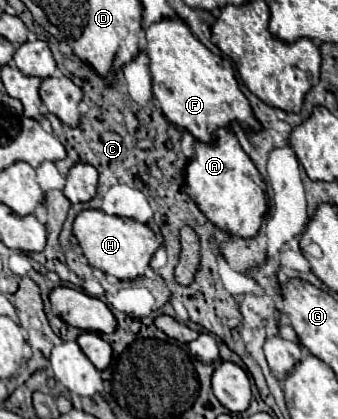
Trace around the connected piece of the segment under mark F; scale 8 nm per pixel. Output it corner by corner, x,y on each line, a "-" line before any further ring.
164,17
146,27
146,53
150,59
152,93
168,121
190,131
202,143
212,143
214,131
220,127
230,129
234,121
246,129
260,129
248,99
236,83
230,59
206,49
182,19

